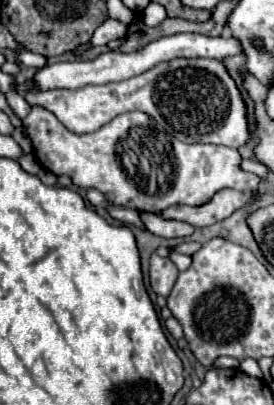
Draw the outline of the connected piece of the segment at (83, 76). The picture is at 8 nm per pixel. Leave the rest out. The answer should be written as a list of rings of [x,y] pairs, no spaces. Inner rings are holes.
[[[173,34],[165,38],[157,38],[149,44],[145,44],[141,50],[123,54],[119,50],[115,52],[105,52],[97,56],[95,60],[77,60],[77,62],[59,62],[47,68],[41,68],[33,76],[33,84],[37,90],[55,90],[55,88],[81,88],[87,84],[109,84],[109,82],[119,82],[131,76],[137,76],[141,72],[147,72],[149,68],[157,66],[159,62],[169,62],[175,58],[225,58],[239,54],[241,46],[235,38],[211,38],[211,36],[201,36],[201,34]]]

